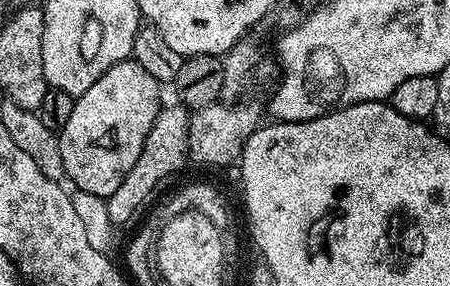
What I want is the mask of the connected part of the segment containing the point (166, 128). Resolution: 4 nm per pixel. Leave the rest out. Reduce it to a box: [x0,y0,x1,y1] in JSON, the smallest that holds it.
[106,102,191,226]

